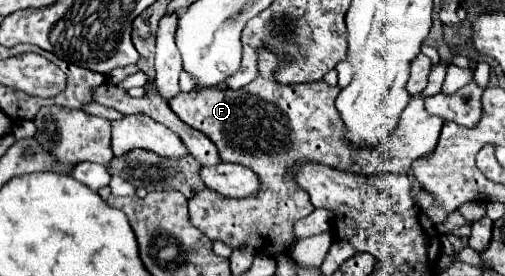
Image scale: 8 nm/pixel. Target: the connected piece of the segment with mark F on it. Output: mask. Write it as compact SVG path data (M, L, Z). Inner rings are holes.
M260 50L260 78L250 82L248 86L240 90L192 90L192 92L180 92L176 98L172 98L172 112L188 126L204 132L218 148L220 158L224 162L238 162L246 164L256 174L260 174L260 180L264 182L262 194L256 194L256 198L224 198L208 188L200 190L194 194L188 202L190 208L190 220L196 228L200 228L210 240L222 240L230 248L242 248L242 246L252 246L258 254L276 258L286 256L292 258L292 246L296 242L294 238L294 222L306 218L314 206L304 190L300 190L292 178L288 176L288 166L296 162L296 158L308 158L314 162L324 162L328 166L340 168L340 170L350 170L350 172L360 172L360 174L382 174L382 172L406 172L412 168L412 162L418 158L428 156L434 152L436 142L440 138L440 130L444 120L428 116L424 110L424 96L414 94L410 96L408 106L400 114L400 122L394 130L392 136L388 136L382 144L378 146L354 146L346 138L344 132L344 122L340 118L340 112L336 110L336 96L340 94L340 88L332 88L324 82L314 82L308 86L280 86L278 82L272 82L272 70L276 70L278 58L270 50Z

